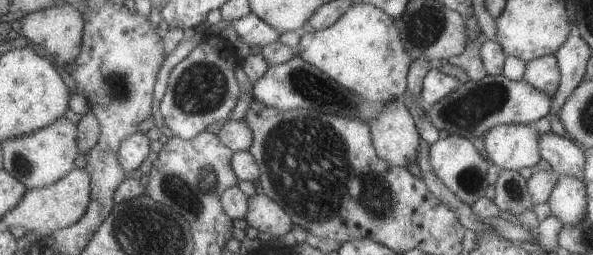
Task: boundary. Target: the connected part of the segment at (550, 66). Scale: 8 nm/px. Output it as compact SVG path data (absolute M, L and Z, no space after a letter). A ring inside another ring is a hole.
M550 54L527 61L523 79L537 90L545 92L553 100L561 82L558 60L555 55Z

